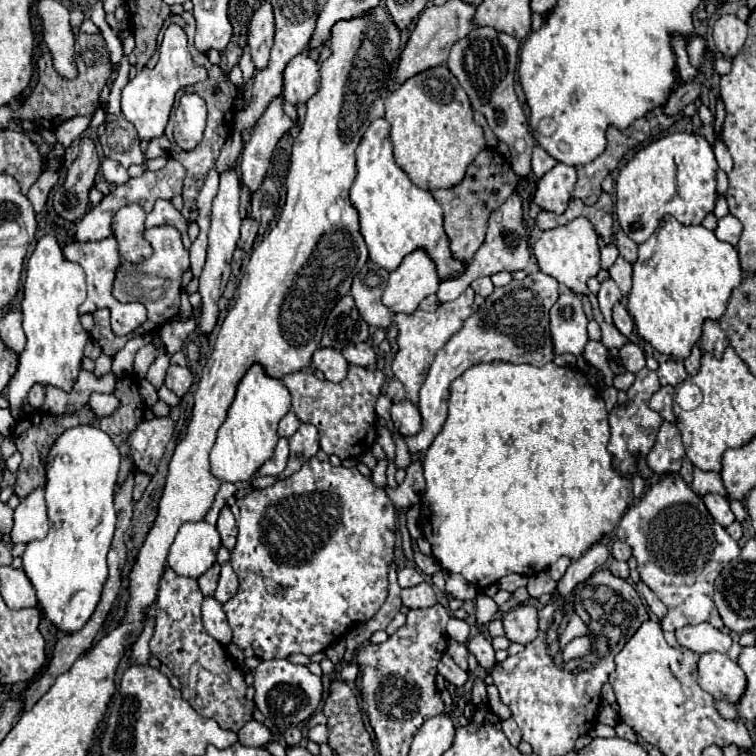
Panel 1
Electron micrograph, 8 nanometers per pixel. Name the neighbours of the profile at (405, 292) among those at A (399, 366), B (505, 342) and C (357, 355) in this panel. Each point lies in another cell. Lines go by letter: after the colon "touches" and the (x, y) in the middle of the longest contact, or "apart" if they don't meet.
A: touches (406, 313)
B: apart
C: apart

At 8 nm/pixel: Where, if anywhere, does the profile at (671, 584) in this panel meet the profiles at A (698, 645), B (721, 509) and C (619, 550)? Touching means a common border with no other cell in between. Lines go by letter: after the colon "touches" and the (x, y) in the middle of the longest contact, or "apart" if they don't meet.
A: touches (698, 624)
B: touches (708, 510)
C: touches (626, 544)

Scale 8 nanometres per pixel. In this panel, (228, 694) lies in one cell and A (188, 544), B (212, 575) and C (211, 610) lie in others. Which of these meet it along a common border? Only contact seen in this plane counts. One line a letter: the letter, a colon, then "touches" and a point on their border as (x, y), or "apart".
A: touches (180, 574)
B: touches (199, 588)
C: touches (204, 627)

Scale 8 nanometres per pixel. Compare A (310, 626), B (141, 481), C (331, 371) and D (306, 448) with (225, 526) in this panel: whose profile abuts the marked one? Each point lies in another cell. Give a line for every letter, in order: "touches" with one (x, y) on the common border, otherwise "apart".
A: touches (236, 526)
B: apart
C: apart
D: apart

